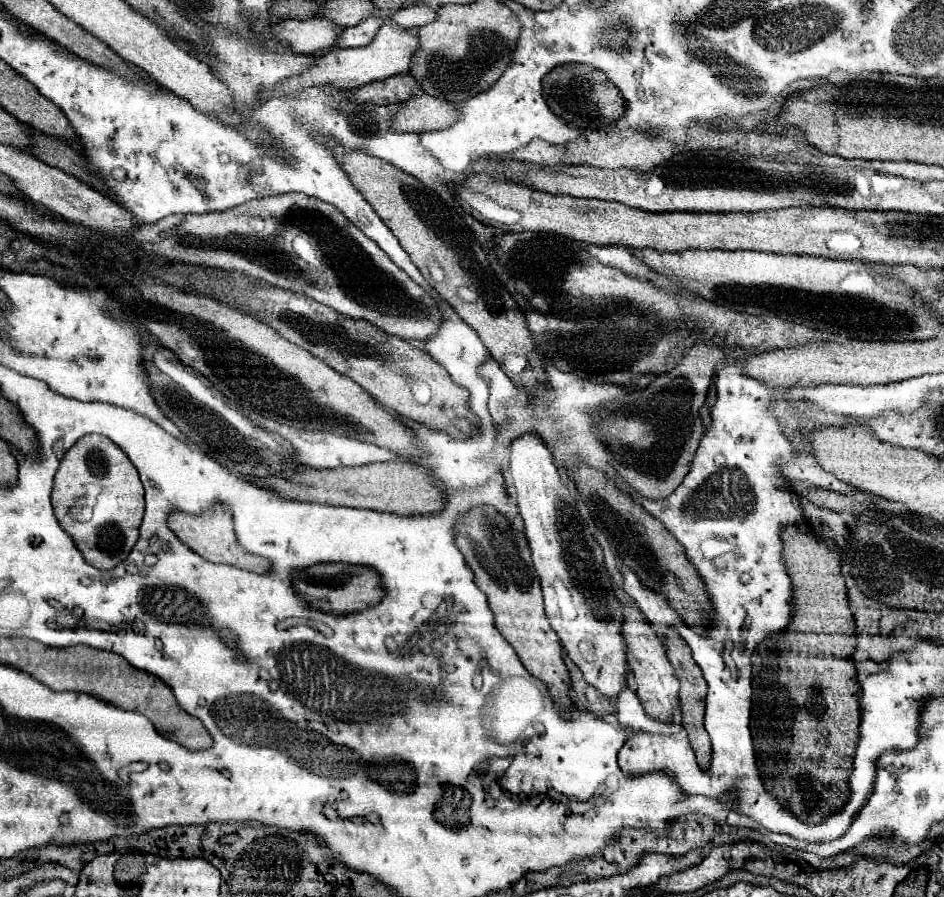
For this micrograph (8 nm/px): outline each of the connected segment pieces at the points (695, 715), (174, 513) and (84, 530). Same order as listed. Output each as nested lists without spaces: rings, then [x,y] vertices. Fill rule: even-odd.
[[[669,630],[669,638],[667,638],[667,656],[675,668],[675,674],[681,682],[681,690],[679,690],[679,698],[681,698],[681,724],[687,730],[689,742],[695,750],[697,762],[703,770],[707,770],[711,766],[711,740],[709,734],[703,726],[703,716],[705,716],[705,694],[707,694],[707,682],[701,674],[701,668],[697,666],[697,662],[693,662],[693,656],[689,654],[689,646],[685,646],[685,642],[681,638],[677,638],[673,634],[673,630]]]
[[[213,506],[213,508],[205,510],[205,514],[185,514],[183,510],[171,510],[171,514],[167,518],[167,526],[173,530],[173,534],[185,546],[189,546],[193,552],[197,552],[199,556],[203,556],[209,562],[231,564],[231,566],[245,568],[245,570],[251,570],[257,574],[269,574],[271,572],[269,560],[255,556],[255,554],[249,554],[247,550],[241,548],[241,544],[237,542],[235,530],[233,530],[233,516],[223,506]]]
[[[87,434],[77,440],[71,450],[67,450],[55,476],[51,500],[61,528],[71,534],[85,560],[95,568],[115,568],[137,544],[139,524],[145,510],[143,484],[125,452],[121,452],[109,438],[101,434]],[[69,510],[73,520],[69,518]]]

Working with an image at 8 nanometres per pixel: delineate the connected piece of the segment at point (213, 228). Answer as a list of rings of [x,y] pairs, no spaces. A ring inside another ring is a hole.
[[[281,194],[281,196],[267,196],[261,200],[245,202],[237,208],[213,214],[175,214],[167,216],[155,224],[139,226],[133,232],[133,242],[141,244],[149,256],[161,256],[171,262],[185,262],[185,264],[199,264],[223,270],[237,270],[245,272],[257,280],[263,280],[271,286],[305,294],[339,314],[367,320],[381,330],[403,338],[403,340],[429,340],[437,334],[441,326],[441,310],[437,298],[425,292],[419,284],[415,284],[401,268],[397,268],[379,246],[367,238],[357,226],[349,224],[343,214],[317,198],[305,194]]]

